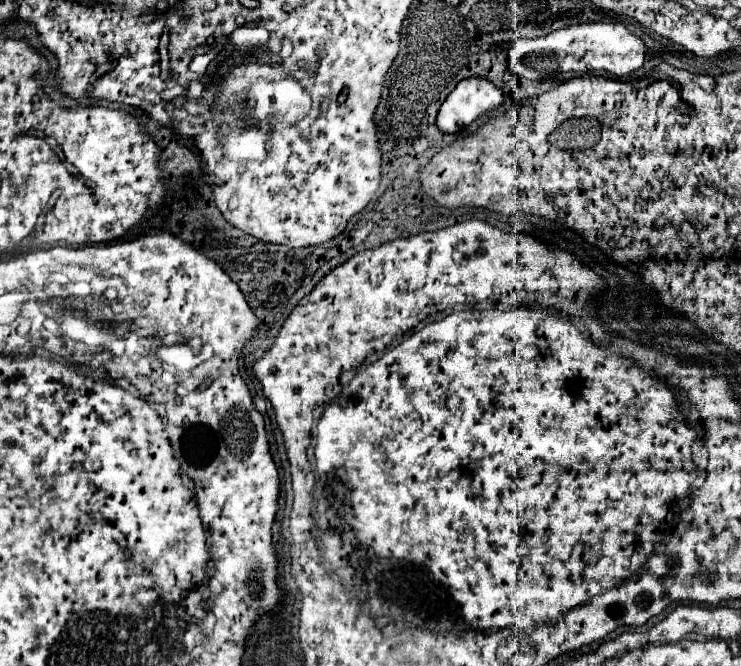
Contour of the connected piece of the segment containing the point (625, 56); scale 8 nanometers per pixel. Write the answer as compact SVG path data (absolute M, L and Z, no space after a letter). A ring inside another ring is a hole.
M587 22L587 24L575 24L557 32L549 32L547 36L535 38L535 40L517 40L513 48L509 50L509 70L517 74L519 78L527 80L545 80L553 74L565 74L565 72L586 73L586 75L606 76L613 75L617 78L631 74L643 66L645 60L645 44L641 38L627 32L623 24L605 24L605 22Z

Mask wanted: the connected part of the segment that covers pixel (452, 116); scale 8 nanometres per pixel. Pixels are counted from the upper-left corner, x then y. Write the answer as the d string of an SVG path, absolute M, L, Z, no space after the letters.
M479 76L465 78L441 104L437 112L437 126L447 134L455 134L467 128L481 114L501 104L503 94L493 82Z

